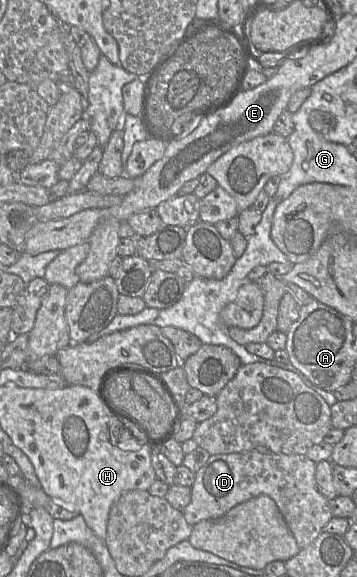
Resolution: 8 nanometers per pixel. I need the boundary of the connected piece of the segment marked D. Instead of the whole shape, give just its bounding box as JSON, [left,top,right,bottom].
[183,451,334,549]

